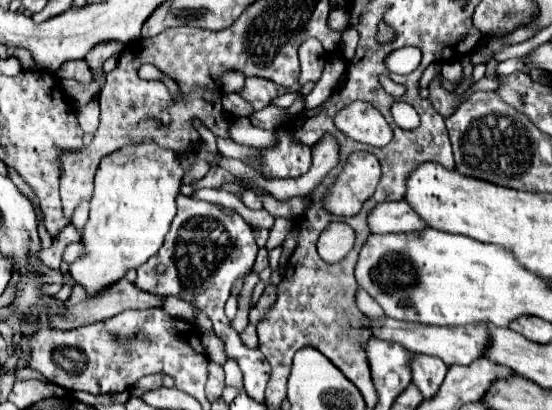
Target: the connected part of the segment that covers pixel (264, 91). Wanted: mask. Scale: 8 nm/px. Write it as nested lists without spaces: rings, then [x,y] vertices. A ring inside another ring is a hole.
[[[247,78],[245,80],[245,90],[241,92],[241,96],[253,104],[255,110],[261,110],[265,106],[269,106],[269,100],[289,92],[289,88],[283,88],[283,86],[277,86],[277,84],[271,84],[269,80],[255,80],[255,78]]]

